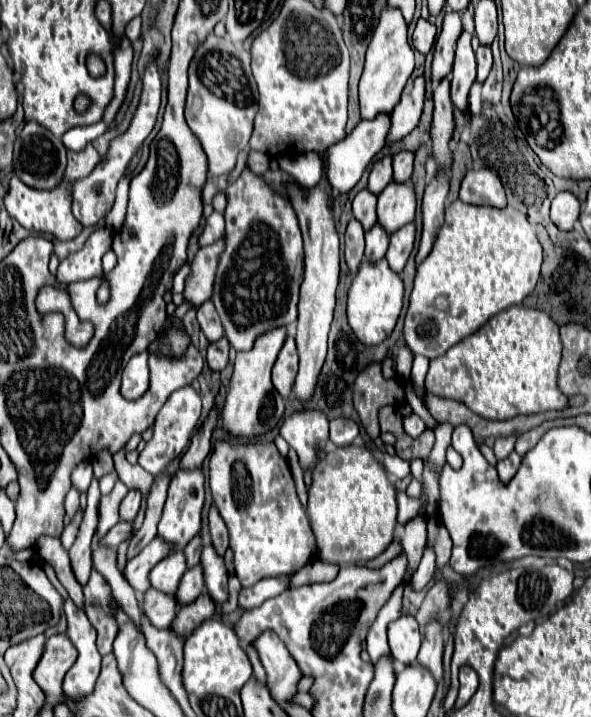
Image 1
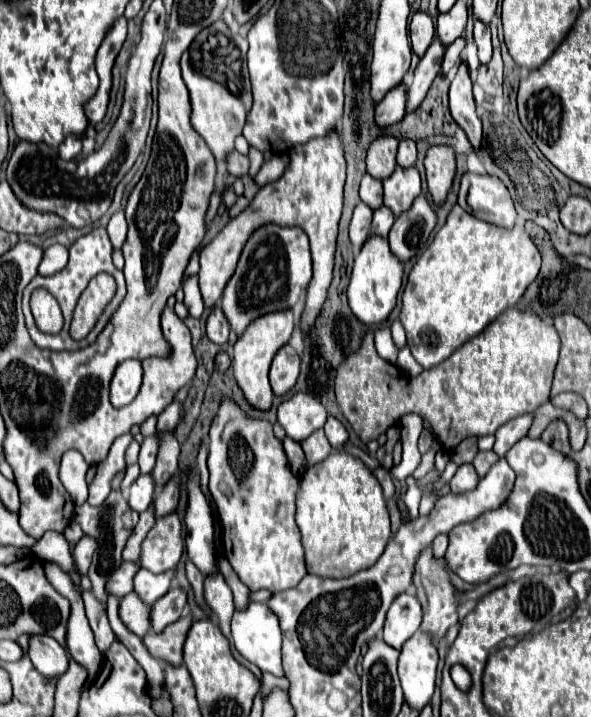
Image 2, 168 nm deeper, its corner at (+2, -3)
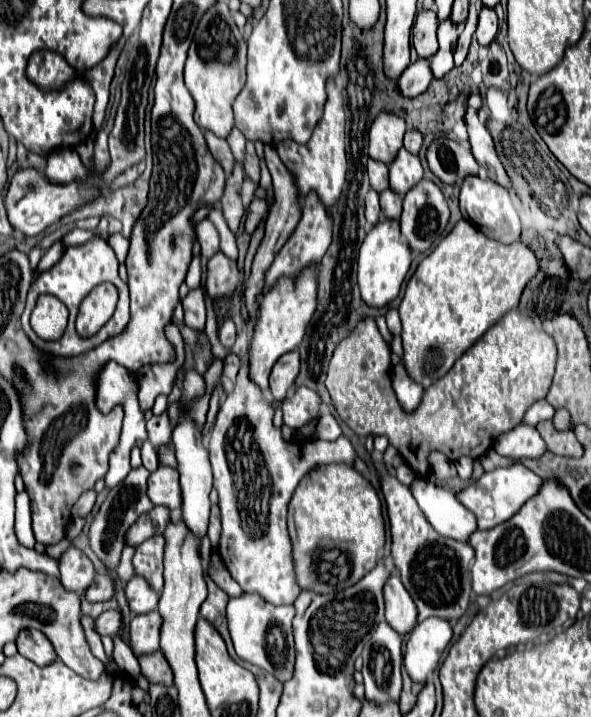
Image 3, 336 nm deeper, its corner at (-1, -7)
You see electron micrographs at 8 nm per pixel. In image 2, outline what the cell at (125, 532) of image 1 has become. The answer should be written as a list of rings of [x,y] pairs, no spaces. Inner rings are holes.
[[[82,536],[74,548],[74,560],[76,560],[76,566],[82,574],[88,572],[88,566],[90,566],[90,560],[92,560],[92,554],[96,550],[98,542],[92,538],[92,536]]]

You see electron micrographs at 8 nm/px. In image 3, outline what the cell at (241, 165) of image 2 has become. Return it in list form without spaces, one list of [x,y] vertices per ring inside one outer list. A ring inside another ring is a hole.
[[[205,132],[205,140],[207,140],[207,146],[209,146],[209,150],[211,150],[213,158],[223,166],[225,174],[229,174],[229,172],[231,172],[231,168],[233,168],[235,158],[233,158],[233,154],[231,154],[231,150],[229,150],[227,140],[223,140],[223,138],[215,136],[213,132]]]

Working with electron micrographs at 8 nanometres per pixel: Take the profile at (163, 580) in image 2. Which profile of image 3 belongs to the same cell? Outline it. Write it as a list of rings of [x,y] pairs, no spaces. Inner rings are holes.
[[[133,576],[127,586],[125,586],[125,598],[127,604],[131,608],[131,612],[135,614],[147,614],[149,610],[153,610],[157,606],[157,592],[153,592],[149,588],[149,584],[145,584],[145,580],[141,580],[141,576]]]

